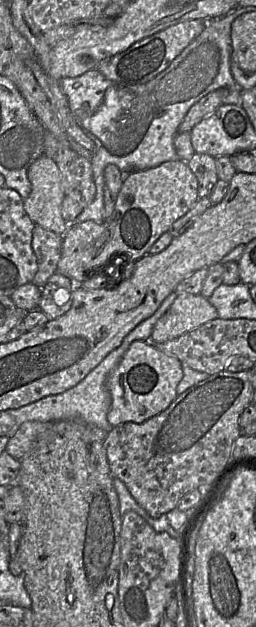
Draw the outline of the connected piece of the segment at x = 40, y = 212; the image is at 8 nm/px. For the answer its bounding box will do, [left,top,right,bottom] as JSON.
[24,155,68,235]

